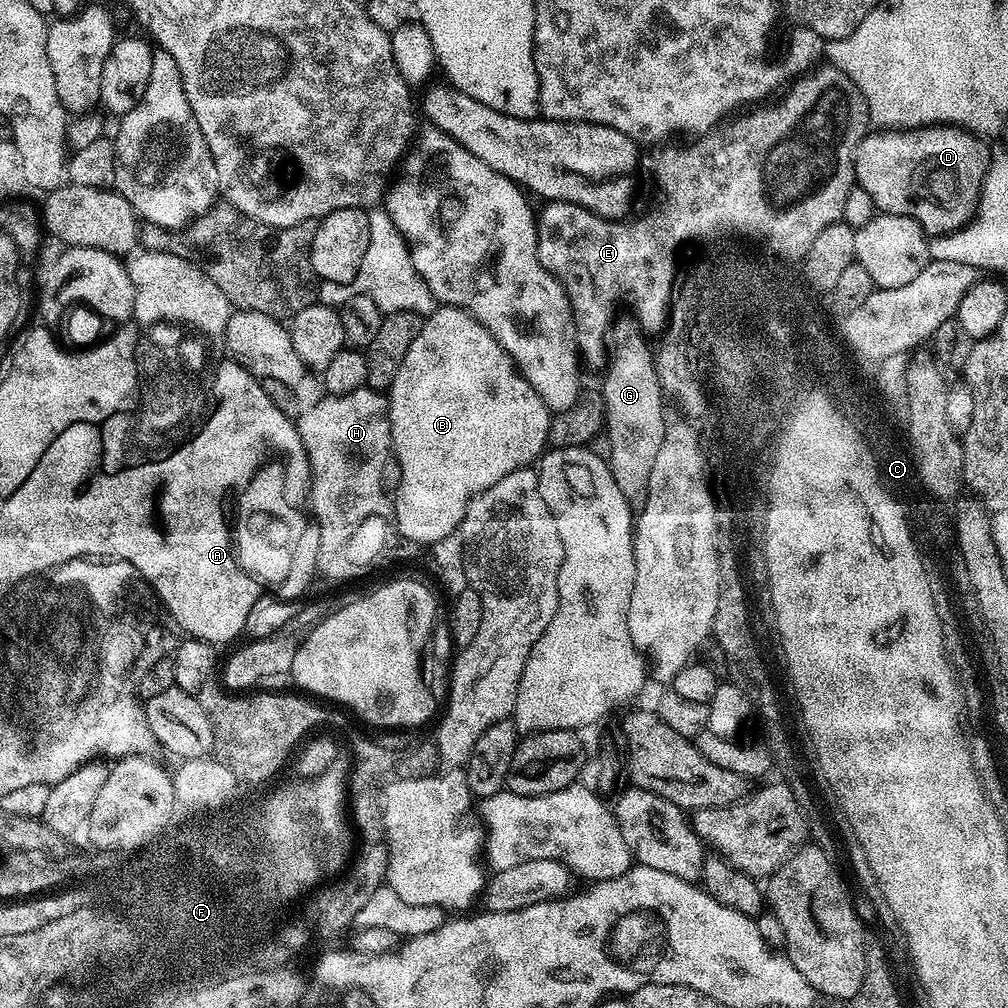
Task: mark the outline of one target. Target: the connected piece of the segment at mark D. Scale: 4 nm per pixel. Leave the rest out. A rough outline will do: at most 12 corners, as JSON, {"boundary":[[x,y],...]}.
{"boundary":[[961,126],[876,130],[856,184],[929,234],[972,219],[990,148]]}

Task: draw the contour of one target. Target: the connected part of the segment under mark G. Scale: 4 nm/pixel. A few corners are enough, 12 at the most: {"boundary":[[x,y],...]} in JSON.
{"boundary":[[640,326],[610,332],[606,459],[633,513],[664,445],[666,396]]}

